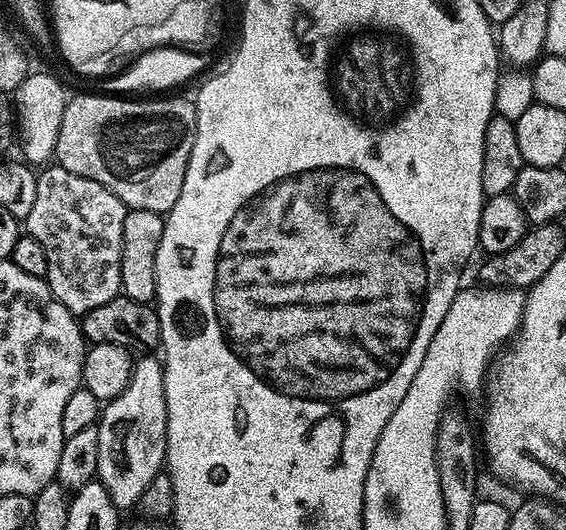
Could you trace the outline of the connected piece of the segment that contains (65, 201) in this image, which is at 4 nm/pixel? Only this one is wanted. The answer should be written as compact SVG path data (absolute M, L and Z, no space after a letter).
M57 163L51 169L41 170L36 183L36 200L32 211L24 219L24 229L42 248L42 257L46 260L44 280L52 291L52 295L68 311L75 315L83 315L96 307L101 307L122 293L120 279L120 259L124 243L124 219L128 210L126 204L108 187L96 183L92 179L84 179L84 175L72 175L72 171L64 171Z

